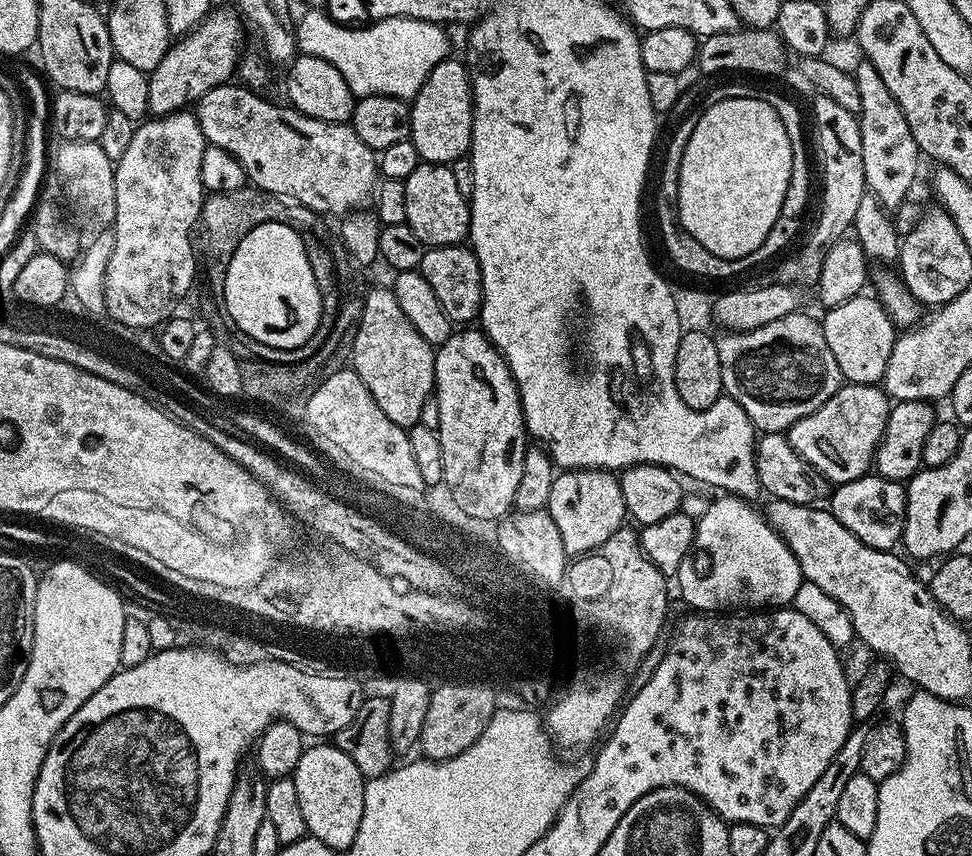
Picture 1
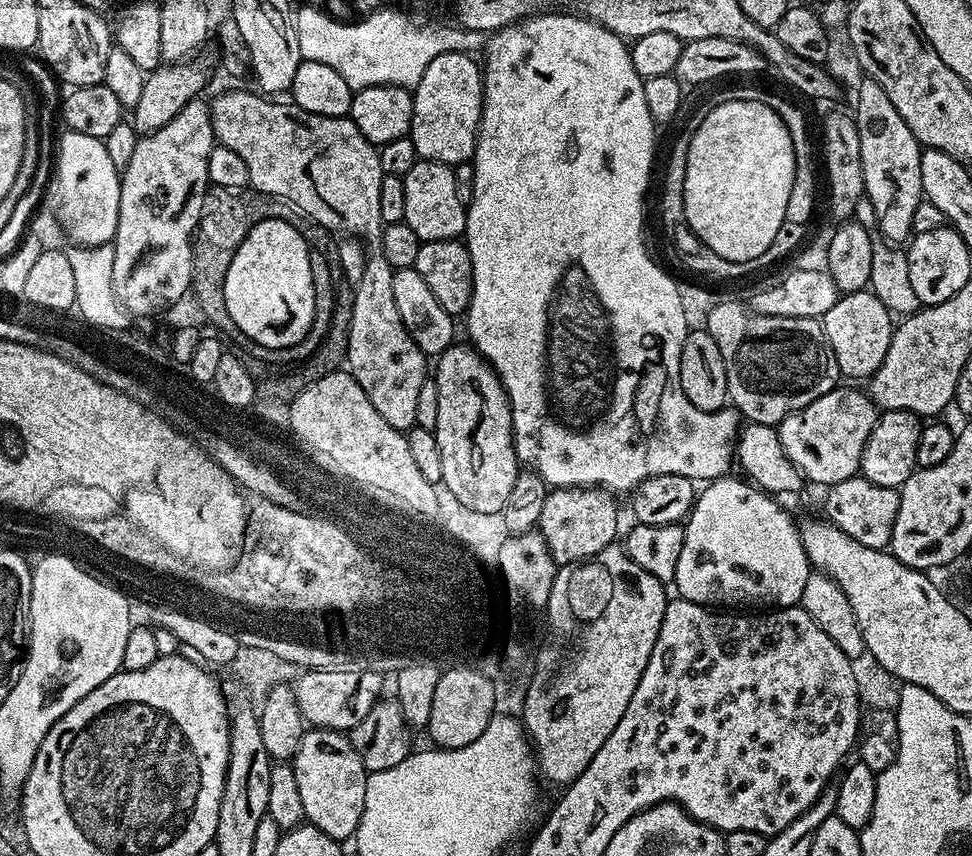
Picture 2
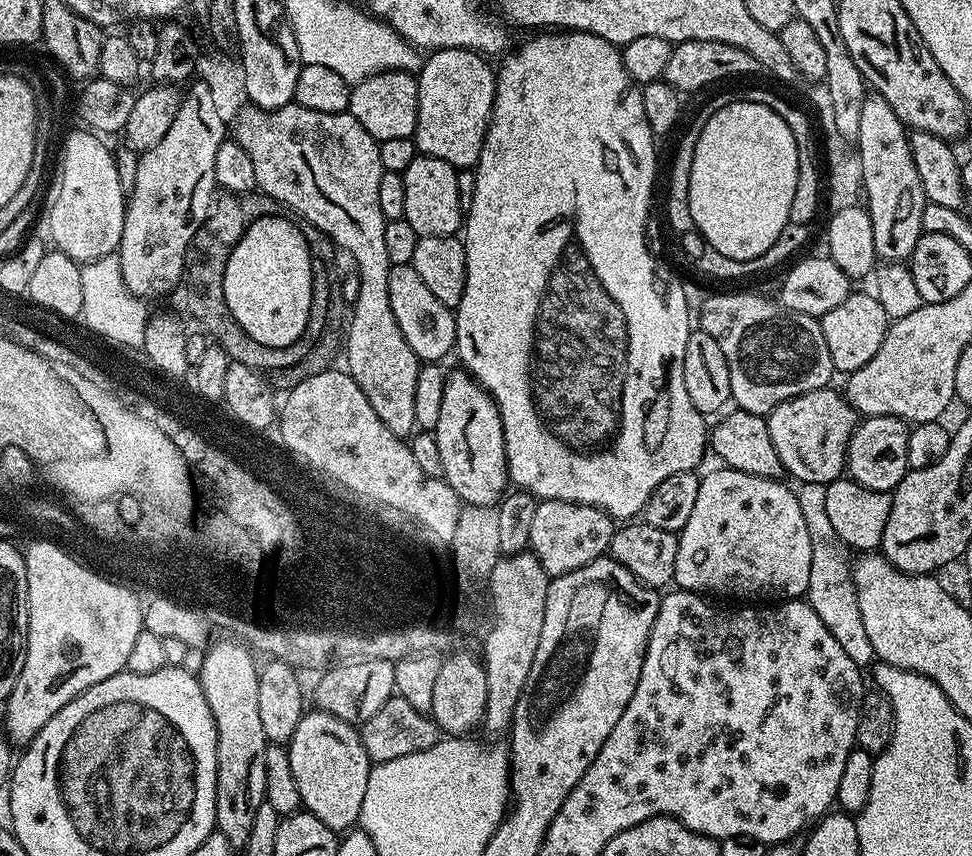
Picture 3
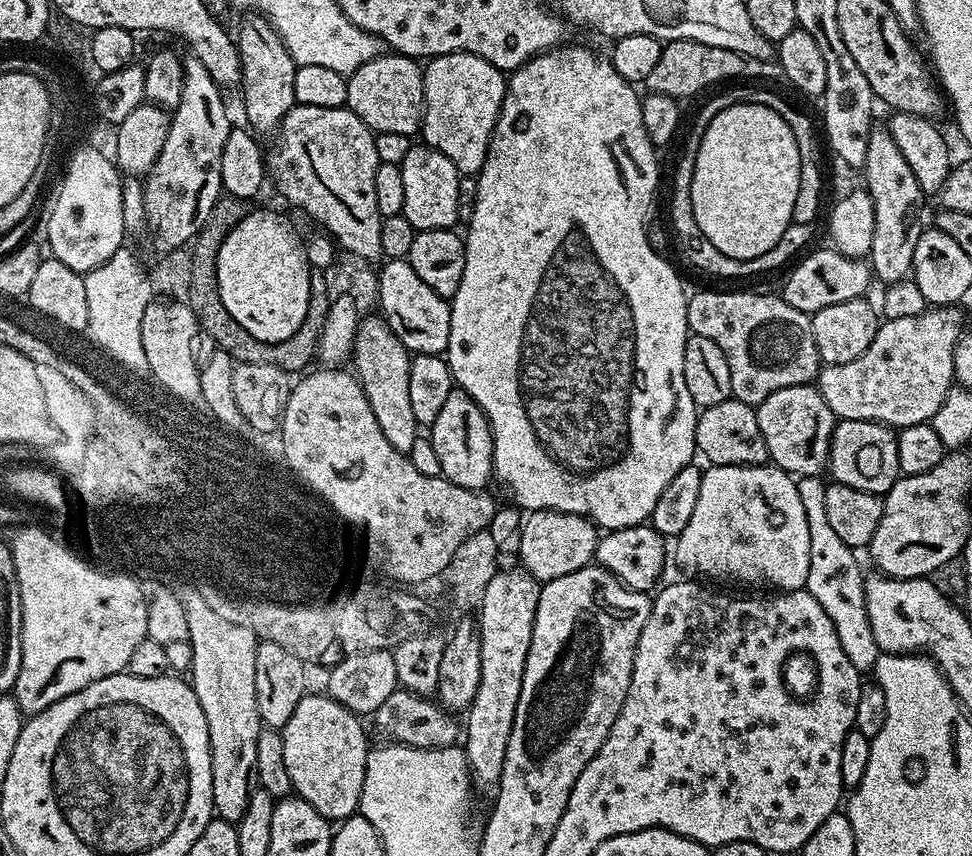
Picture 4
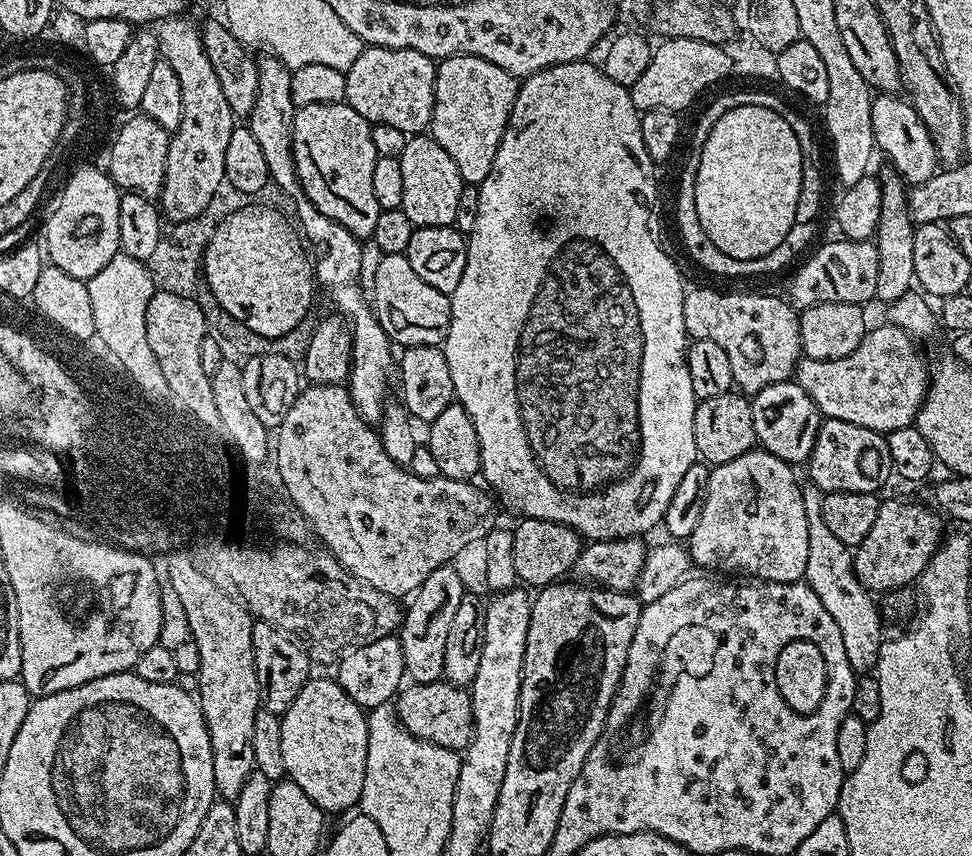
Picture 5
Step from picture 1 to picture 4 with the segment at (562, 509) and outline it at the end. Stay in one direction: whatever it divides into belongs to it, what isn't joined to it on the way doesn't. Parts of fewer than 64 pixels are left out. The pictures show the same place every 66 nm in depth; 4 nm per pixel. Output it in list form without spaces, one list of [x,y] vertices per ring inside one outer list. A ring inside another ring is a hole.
[[[558,510],[528,512],[520,525],[518,560],[523,571],[529,572],[535,580],[562,578],[562,574],[574,574],[574,570],[582,570],[593,563],[600,537],[596,525],[584,516]]]

